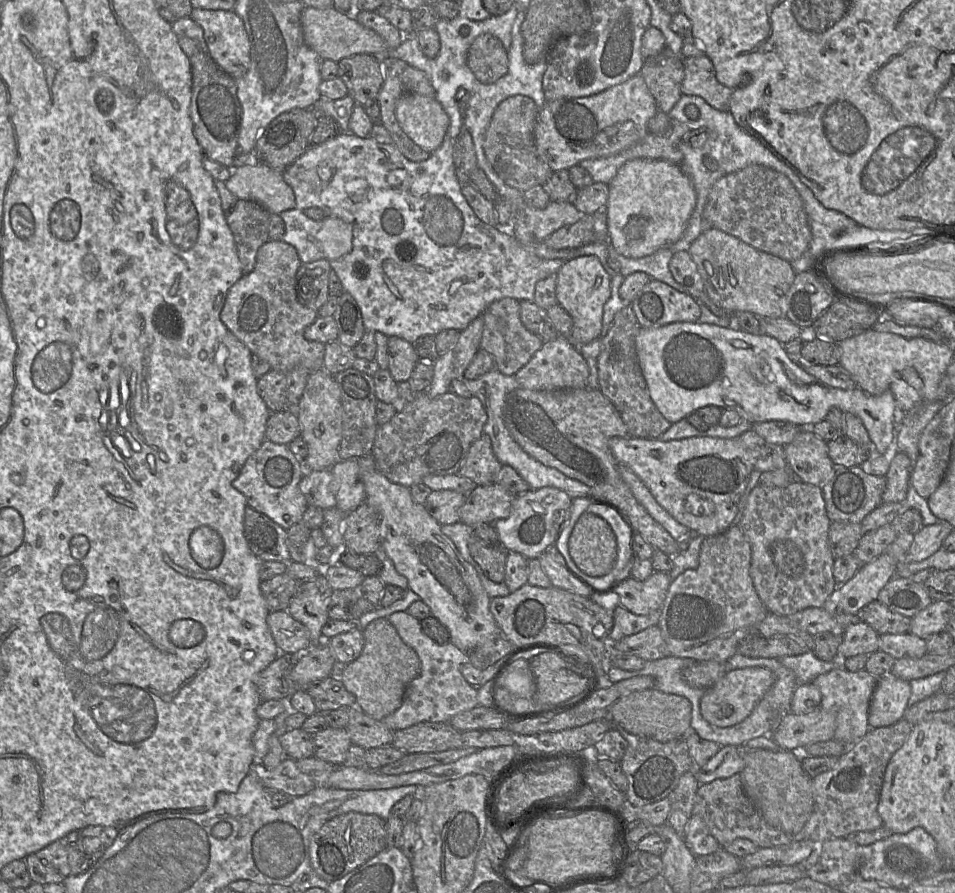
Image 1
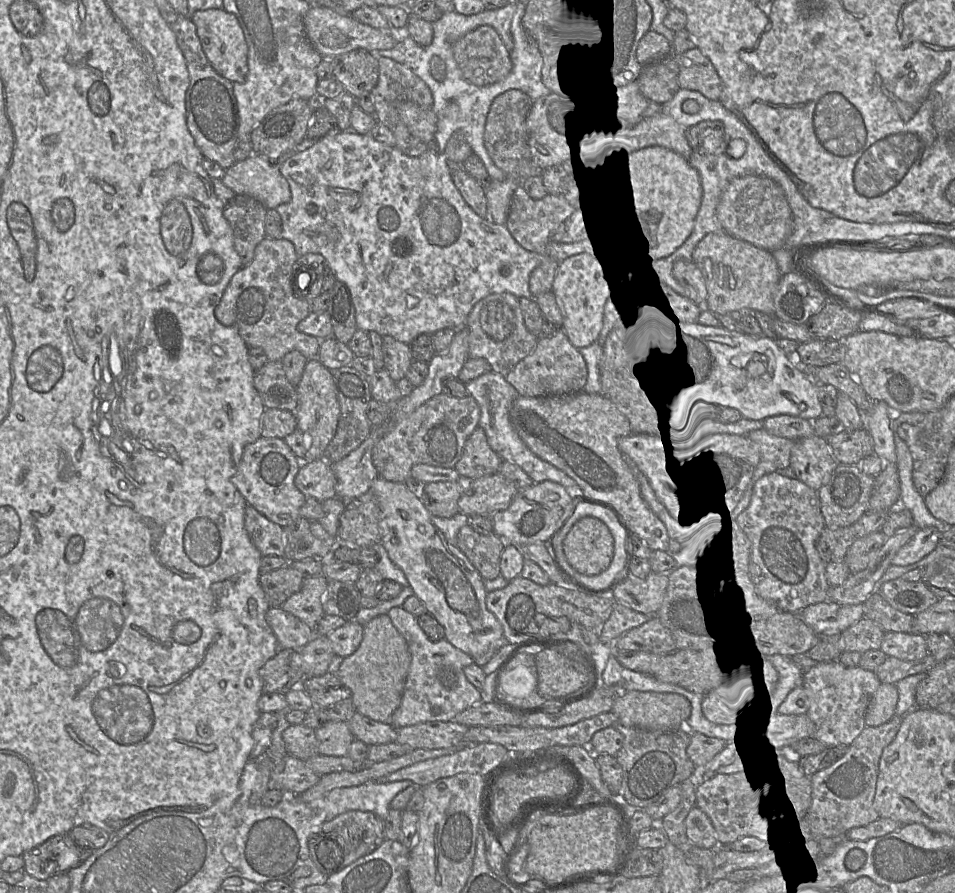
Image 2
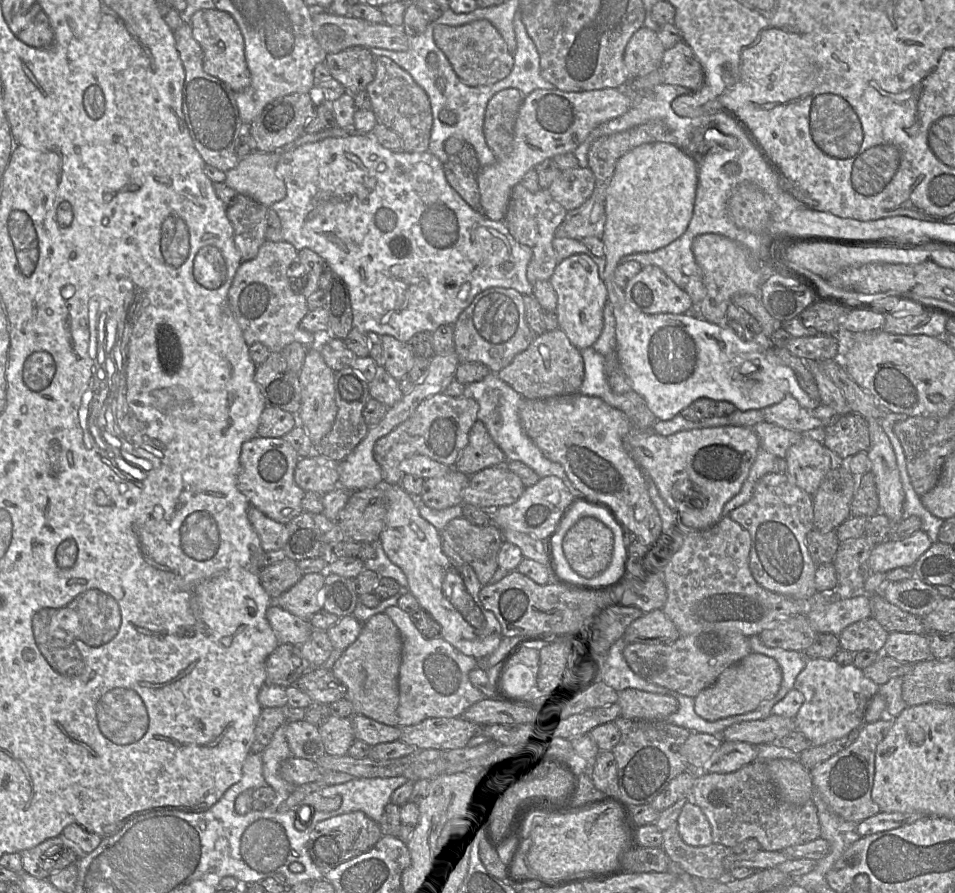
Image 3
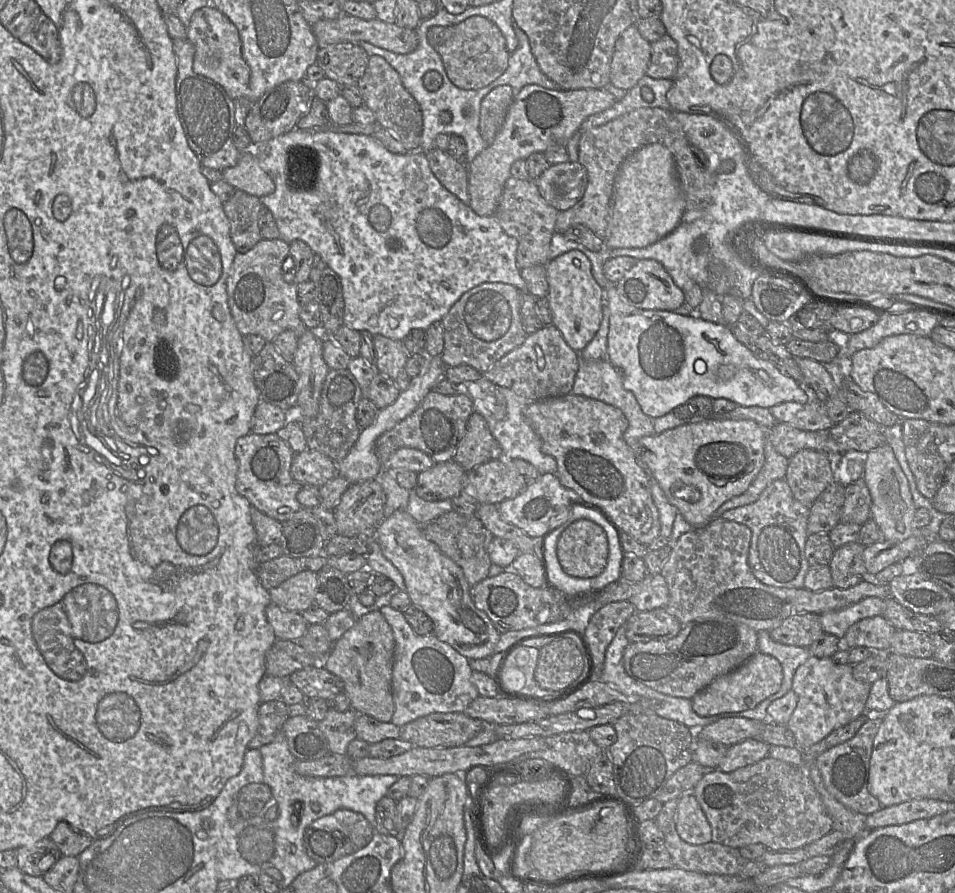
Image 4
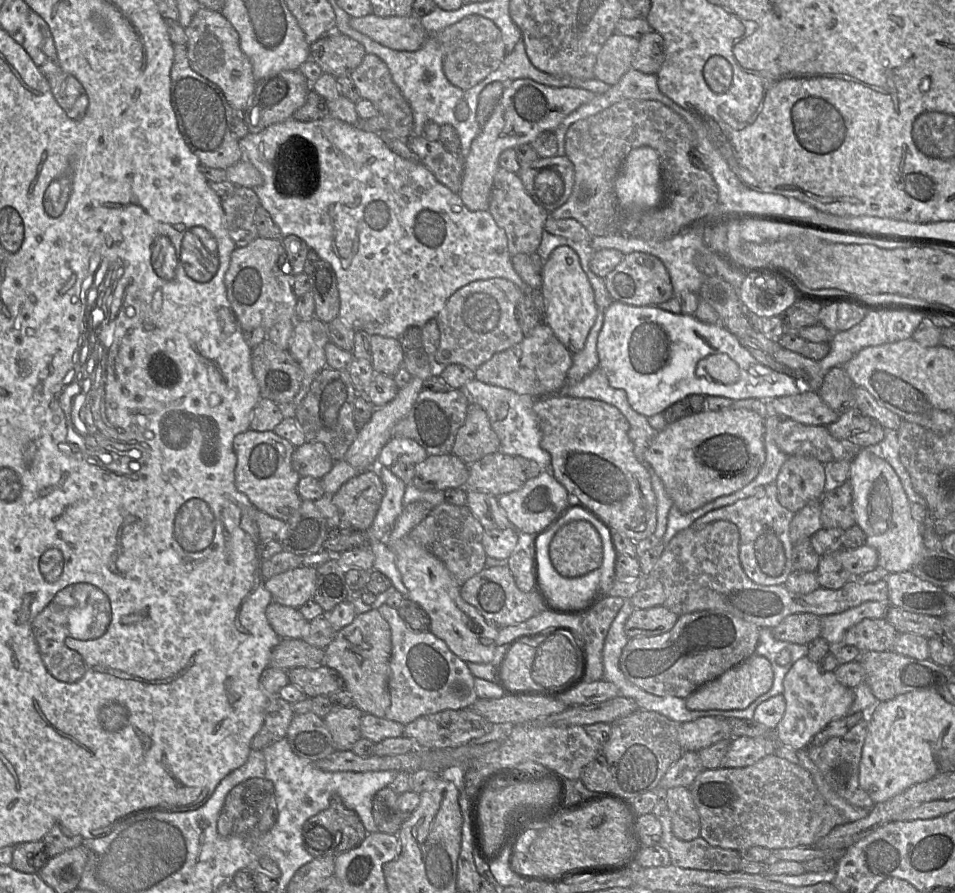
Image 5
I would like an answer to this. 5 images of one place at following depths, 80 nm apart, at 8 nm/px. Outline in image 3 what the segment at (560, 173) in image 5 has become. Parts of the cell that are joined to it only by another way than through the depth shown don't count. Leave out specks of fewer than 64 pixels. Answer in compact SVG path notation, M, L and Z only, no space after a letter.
M589 167L564 170L547 189L567 211L584 204L595 188L595 176Z

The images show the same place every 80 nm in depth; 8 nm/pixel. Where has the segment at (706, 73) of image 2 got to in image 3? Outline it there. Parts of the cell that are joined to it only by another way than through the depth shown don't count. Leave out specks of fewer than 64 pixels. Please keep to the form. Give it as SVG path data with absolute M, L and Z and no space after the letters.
M684 41L665 50L659 68L664 83L680 85L692 91L700 89L704 83L702 65Z

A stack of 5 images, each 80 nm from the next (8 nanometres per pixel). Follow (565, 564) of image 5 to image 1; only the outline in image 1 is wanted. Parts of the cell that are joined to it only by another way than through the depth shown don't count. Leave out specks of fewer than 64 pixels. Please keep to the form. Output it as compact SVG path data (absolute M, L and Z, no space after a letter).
M585 512L571 532L568 550L581 571L592 577L602 577L614 567L617 557L616 537L603 518Z

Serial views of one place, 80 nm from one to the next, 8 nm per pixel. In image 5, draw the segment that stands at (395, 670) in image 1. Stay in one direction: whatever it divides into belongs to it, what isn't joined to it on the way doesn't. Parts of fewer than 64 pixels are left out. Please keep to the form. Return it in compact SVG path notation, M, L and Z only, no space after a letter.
M378 609L356 614L354 620L335 633L333 640L324 649L323 665L336 670L344 680L344 687L353 698L353 704L363 713L384 718L390 706L388 681L390 676L390 659L392 653L391 628Z

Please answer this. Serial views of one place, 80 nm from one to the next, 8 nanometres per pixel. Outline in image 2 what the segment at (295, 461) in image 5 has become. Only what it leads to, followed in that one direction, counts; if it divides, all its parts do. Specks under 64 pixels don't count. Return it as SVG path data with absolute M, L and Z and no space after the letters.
M323 458L302 461L294 482L305 497L323 502L337 496L337 479L332 464Z

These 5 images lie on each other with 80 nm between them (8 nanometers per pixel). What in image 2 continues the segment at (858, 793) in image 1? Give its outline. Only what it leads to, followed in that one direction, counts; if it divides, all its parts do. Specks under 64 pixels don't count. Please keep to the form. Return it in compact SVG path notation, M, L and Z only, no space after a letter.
M895 715L882 725L865 726L837 762L812 775L813 803L810 819L818 835L846 835L850 829L868 825L880 817L874 807L879 761L884 748L895 739L901 721L902 717Z

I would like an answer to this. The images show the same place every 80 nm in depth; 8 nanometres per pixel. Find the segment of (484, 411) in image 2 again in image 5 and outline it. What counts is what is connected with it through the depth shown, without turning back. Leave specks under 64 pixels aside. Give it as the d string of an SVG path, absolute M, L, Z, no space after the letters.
M475 378L467 381L464 386L470 394L470 401L480 405L486 412L490 425L500 440L500 452L534 460L544 470L549 470L551 456L540 446L541 431L533 411L535 398L483 383Z

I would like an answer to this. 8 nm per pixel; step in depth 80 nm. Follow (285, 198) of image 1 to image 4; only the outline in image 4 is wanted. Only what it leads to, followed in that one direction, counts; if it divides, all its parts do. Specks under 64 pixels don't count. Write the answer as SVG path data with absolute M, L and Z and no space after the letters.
M253 150L242 152L238 163L222 171L223 179L237 190L259 198L275 190L275 183L259 164Z

